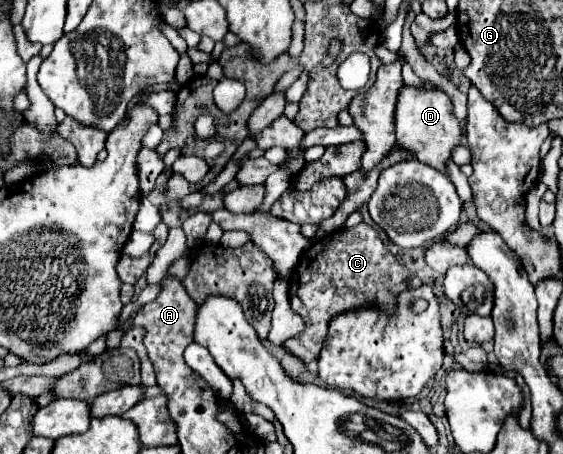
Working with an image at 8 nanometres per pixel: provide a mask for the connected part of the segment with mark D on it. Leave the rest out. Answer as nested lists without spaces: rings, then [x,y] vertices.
[[[404,85],[396,103],[396,145],[404,151],[410,151],[414,159],[430,163],[448,177],[446,165],[452,157],[452,149],[458,147],[460,143],[462,143],[462,127],[454,117],[450,97],[440,89],[422,91]]]

